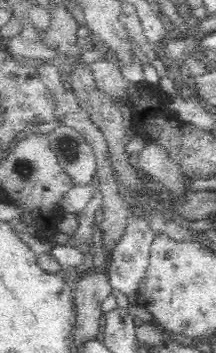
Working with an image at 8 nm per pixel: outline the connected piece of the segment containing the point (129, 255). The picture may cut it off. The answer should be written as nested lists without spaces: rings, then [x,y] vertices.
[[[142,214],[130,217],[121,240],[112,252],[108,267],[109,282],[114,291],[135,296],[148,269],[155,231]]]

